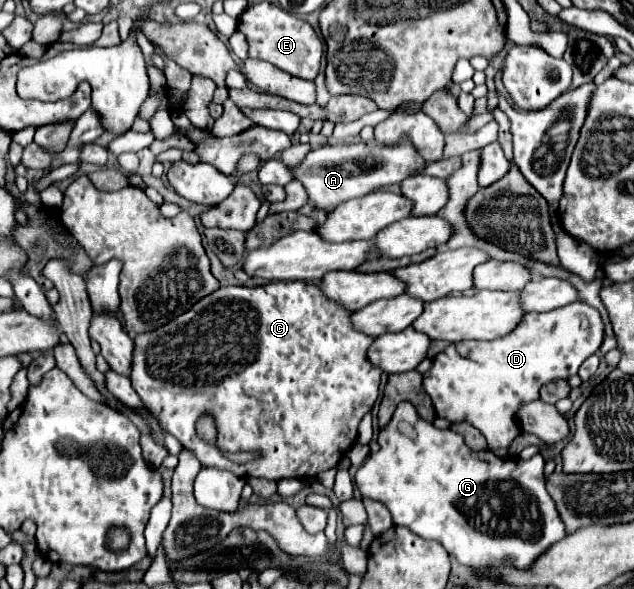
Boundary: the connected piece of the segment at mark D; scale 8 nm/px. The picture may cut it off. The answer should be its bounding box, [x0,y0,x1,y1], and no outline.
[423,303,603,451]

